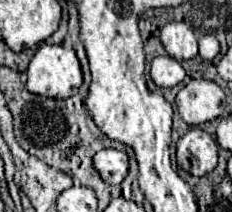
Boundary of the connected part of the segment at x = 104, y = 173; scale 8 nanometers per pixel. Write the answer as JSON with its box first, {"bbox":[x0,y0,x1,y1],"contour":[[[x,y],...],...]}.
{"bbox":[94,148,128,184],"contour":[[[106,148],[94,156],[94,168],[108,184],[120,184],[128,174],[128,156],[122,150]]]}

